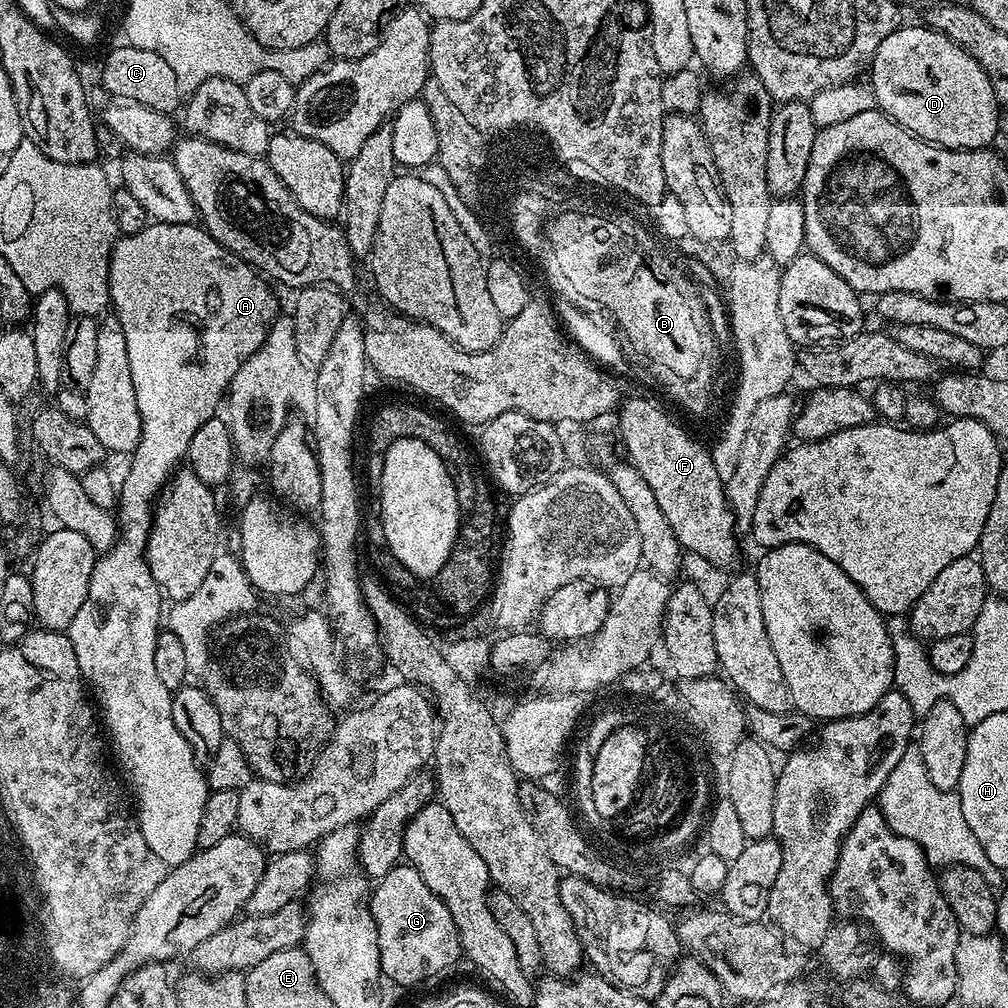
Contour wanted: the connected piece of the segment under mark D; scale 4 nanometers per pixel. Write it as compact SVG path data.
M901 26L884 39L882 46L874 54L870 65L870 83L879 111L891 116L897 124L901 124L907 132L911 132L920 140L936 144L939 148L955 148L957 150L984 150L992 139L997 139L1002 112L996 103L996 95L987 74L944 33L934 28L907 28Z

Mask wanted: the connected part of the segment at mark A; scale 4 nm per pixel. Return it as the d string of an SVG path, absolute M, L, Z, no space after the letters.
M149 222L144 225L141 232L121 235L112 245L112 256L108 260L108 298L111 311L118 318L118 322L122 322L122 334L126 334L126 354L130 354L130 378L134 378L134 394L138 398L138 414L142 418L142 438L138 442L134 455L129 459L133 460L128 464L128 473L125 474L124 480L122 476L118 484L118 507L114 512L118 525L116 543L97 559L94 570L90 574L90 590L86 590L86 602L82 602L78 614L74 614L74 622L70 622L70 626L66 629L66 635L74 646L74 654L78 658L78 670L85 685L91 686L90 692L94 700L94 695L96 695L95 703L98 705L98 712L102 717L107 739L110 741L111 751L112 748L116 751L117 761L115 760L115 763L118 768L118 763L120 763L119 771L122 773L123 779L127 783L128 780L132 783L132 792L136 795L137 805L135 804L135 807L138 809L142 838L146 838L146 846L150 846L150 850L154 850L154 854L158 854L158 858L162 858L162 862L169 866L186 862L192 857L192 853L197 851L196 838L200 833L200 823L204 817L204 807L208 801L210 789L205 769L194 758L186 738L182 738L182 734L178 730L178 726L174 726L172 693L166 690L166 686L162 686L158 673L154 670L154 642L162 631L162 608L160 612L162 593L160 587L154 582L154 574L150 574L150 566L146 559L148 532L152 529L154 505L160 493L163 492L164 485L172 479L172 473L181 467L182 461L187 457L190 438L194 438L194 434L198 431L198 426L202 426L202 422L211 420L217 415L216 407L219 404L221 407L231 386L231 380L238 372L239 367L262 347L269 325L278 316L276 296L268 289L267 283L269 284L269 281L263 275L258 274L257 269L253 268L247 260L234 255L230 249L223 248L203 226L196 224Z

